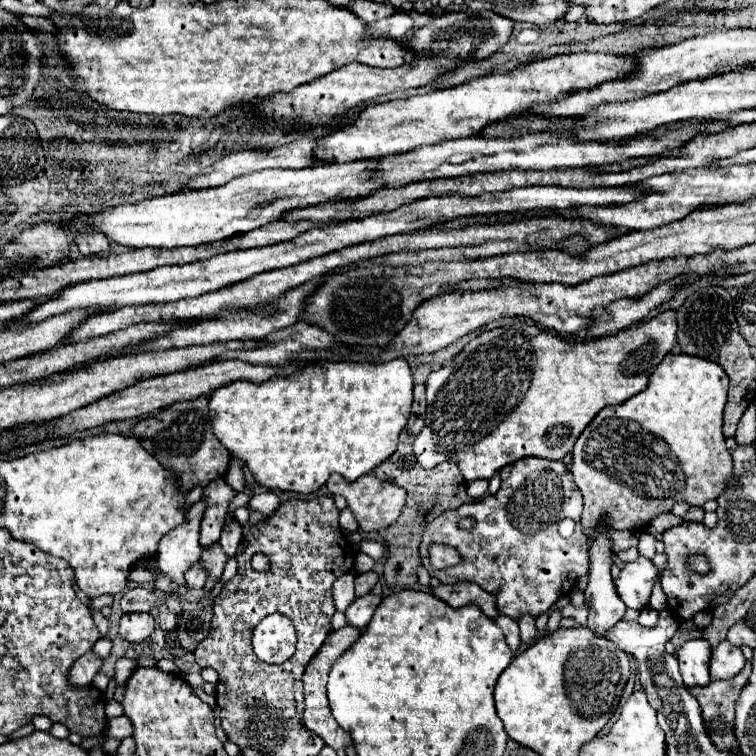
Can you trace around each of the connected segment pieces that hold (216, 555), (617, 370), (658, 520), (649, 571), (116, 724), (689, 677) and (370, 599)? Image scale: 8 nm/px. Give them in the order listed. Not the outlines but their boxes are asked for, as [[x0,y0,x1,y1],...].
[[202,544,228,591],[414,310,676,482],[646,512,682,534],[614,556,658,610],[106,716,132,740],[676,640,710,686],[346,594,382,630]]

